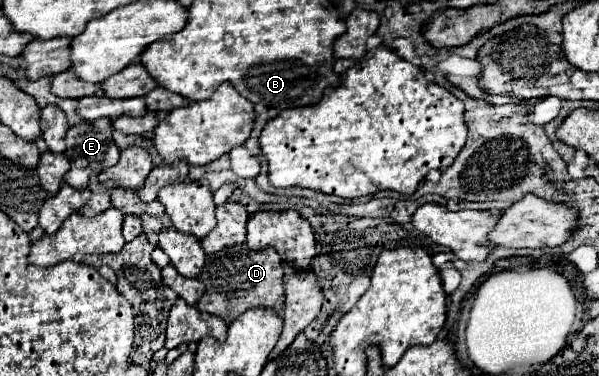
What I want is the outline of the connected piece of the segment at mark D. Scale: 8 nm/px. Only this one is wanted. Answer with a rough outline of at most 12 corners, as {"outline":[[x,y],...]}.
{"outline":[[273,247],[207,255],[197,309],[227,323],[249,307],[283,309]]}

